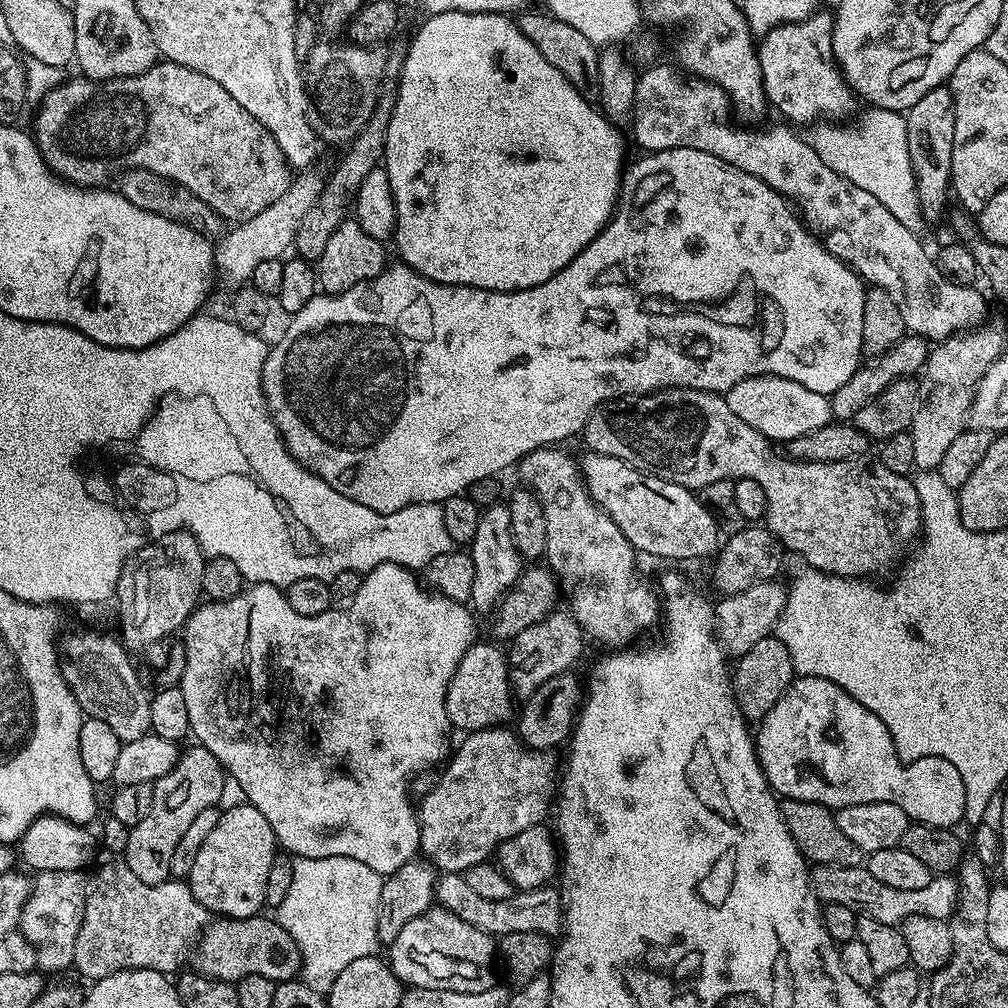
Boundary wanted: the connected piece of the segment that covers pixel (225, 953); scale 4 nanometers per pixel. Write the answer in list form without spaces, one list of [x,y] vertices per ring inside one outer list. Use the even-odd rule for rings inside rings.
[[[257,914],[241,920],[213,919],[194,945],[194,951],[190,956],[191,967],[203,976],[209,976],[215,980],[235,982],[250,974],[262,974],[262,978],[270,978],[277,982],[297,979],[300,975],[298,944],[294,942],[294,938],[290,938],[290,934],[286,934],[286,930],[271,915],[264,915]]]

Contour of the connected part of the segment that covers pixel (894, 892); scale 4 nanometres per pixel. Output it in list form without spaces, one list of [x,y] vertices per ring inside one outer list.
[[[818,864],[811,869],[810,883],[816,899],[824,904],[837,904],[854,910],[857,916],[874,918],[877,922],[901,925],[911,916],[925,916],[948,920],[956,909],[958,884],[951,875],[936,874],[932,881],[919,890],[897,890],[895,886],[886,886],[886,882],[878,882],[867,867],[847,868],[833,864]]]

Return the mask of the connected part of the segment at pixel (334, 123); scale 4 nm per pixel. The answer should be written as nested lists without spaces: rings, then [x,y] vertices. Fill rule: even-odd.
[[[318,42],[303,61],[304,87],[314,113],[316,135],[328,144],[349,145],[366,126],[374,113],[379,97],[380,82],[384,79],[388,52],[380,46],[361,46],[351,42],[324,44]]]

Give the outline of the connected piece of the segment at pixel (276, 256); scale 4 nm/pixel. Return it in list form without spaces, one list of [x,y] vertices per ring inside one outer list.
[[[312,170],[297,171],[286,194],[282,194],[278,202],[266,206],[262,214],[239,221],[227,229],[226,235],[219,239],[214,248],[214,272],[219,283],[221,280],[224,284],[232,284],[231,286],[247,285],[260,263],[279,260],[285,255],[283,252],[287,248],[289,250],[293,247],[299,223],[323,192],[325,177],[315,176],[314,173]]]

